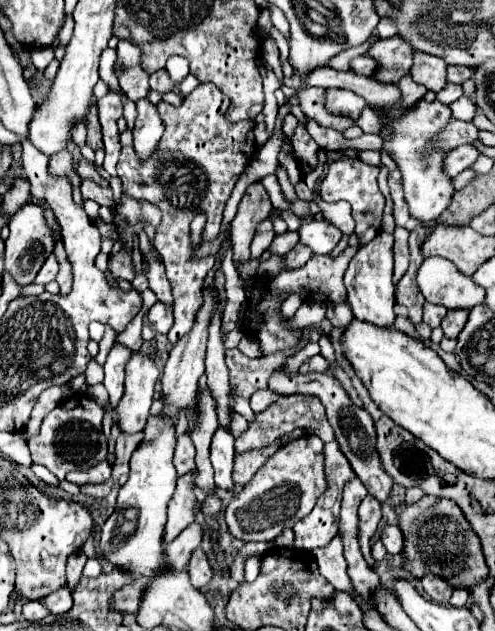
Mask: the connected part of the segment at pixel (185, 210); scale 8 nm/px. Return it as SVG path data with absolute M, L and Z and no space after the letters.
M201 83L196 90L184 96L180 108L160 102L158 114L164 122L164 136L158 144L158 150L150 160L140 162L134 148L122 148L116 166L118 178L122 182L122 194L152 202L162 212L162 224L156 228L154 246L166 266L174 298L174 326L166 334L170 344L176 344L184 334L190 332L190 326L194 326L198 308L202 308L204 278L214 266L214 256L204 260L190 260L194 250L190 244L190 222L198 212L206 212L208 222L202 232L202 240L214 240L218 236L224 204L258 150L252 134L252 120L224 120L229 103L229 98L213 83Z

